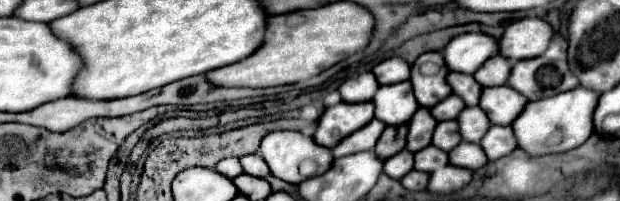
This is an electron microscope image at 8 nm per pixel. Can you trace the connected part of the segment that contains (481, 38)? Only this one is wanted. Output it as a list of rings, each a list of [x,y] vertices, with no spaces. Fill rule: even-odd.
[[[463,33],[445,45],[443,59],[449,71],[473,75],[495,53],[497,41],[493,37],[483,33]]]

